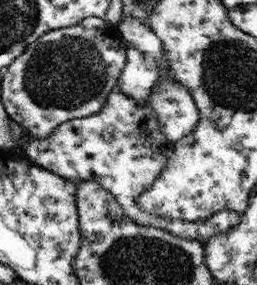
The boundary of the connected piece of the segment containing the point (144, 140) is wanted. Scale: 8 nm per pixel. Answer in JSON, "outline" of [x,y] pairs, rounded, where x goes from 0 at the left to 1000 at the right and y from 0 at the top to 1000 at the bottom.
{"outline":[[[451,312],[424,330],[420,351],[405,361],[405,379],[393,386],[389,396],[362,400],[358,407],[335,414],[300,414],[280,425],[257,425],[253,435],[226,442],[226,449],[210,456],[210,470],[195,470],[195,477],[171,484],[136,481],[128,495],[109,495],[97,509],[70,512],[66,523],[74,523],[74,537],[97,537],[97,547],[109,551],[109,561],[117,561],[117,568],[132,568],[132,575],[148,575],[148,586],[187,596],[206,611],[226,611],[249,628],[296,639],[342,632],[385,639],[412,670],[424,670],[428,681],[444,684],[444,698],[451,698],[455,709],[471,716],[475,730],[482,730],[486,751],[498,754],[514,772],[521,772],[521,782],[568,789],[576,796],[630,800],[646,811],[673,814],[677,832],[739,839],[747,846],[770,846],[786,856],[798,856],[805,846],[813,846],[821,832],[833,832],[833,825],[856,825],[856,818],[887,818],[887,811],[911,804],[911,796],[918,796],[926,782],[938,779],[938,747],[914,737],[879,733],[833,747],[825,761],[809,761],[809,772],[794,772],[794,779],[720,779],[669,775],[669,765],[630,765],[626,758],[611,758],[611,751],[584,751],[580,744],[564,744],[560,733],[541,723],[541,691],[549,688],[549,681],[568,677],[591,660],[595,639],[626,621],[630,596],[642,596],[642,586],[658,575],[658,558],[673,547],[677,537],[673,495],[677,491],[658,488],[623,453],[623,432],[615,428],[611,396],[588,368],[584,337],[576,337],[576,354],[549,368],[521,340],[510,340],[506,333],[475,326]]]}

